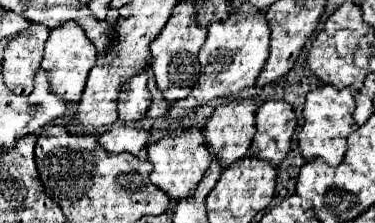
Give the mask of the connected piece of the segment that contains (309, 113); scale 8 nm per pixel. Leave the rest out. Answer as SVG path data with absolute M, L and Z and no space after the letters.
M321 85L307 93L305 107L303 107L303 127L299 131L299 147L305 159L321 157L329 165L339 165L347 151L347 137L357 129L351 113L355 109L353 97L333 89L331 85Z

